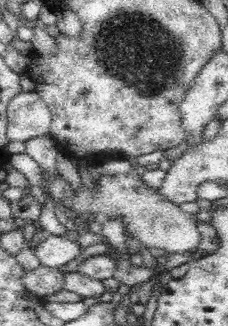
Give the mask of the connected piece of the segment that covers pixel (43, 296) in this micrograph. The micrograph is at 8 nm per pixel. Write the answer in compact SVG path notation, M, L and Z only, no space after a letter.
M39 265L33 270L26 270L20 279L26 288L33 293L33 299L40 306L44 306L52 294L63 289L63 279L66 274L58 268Z

